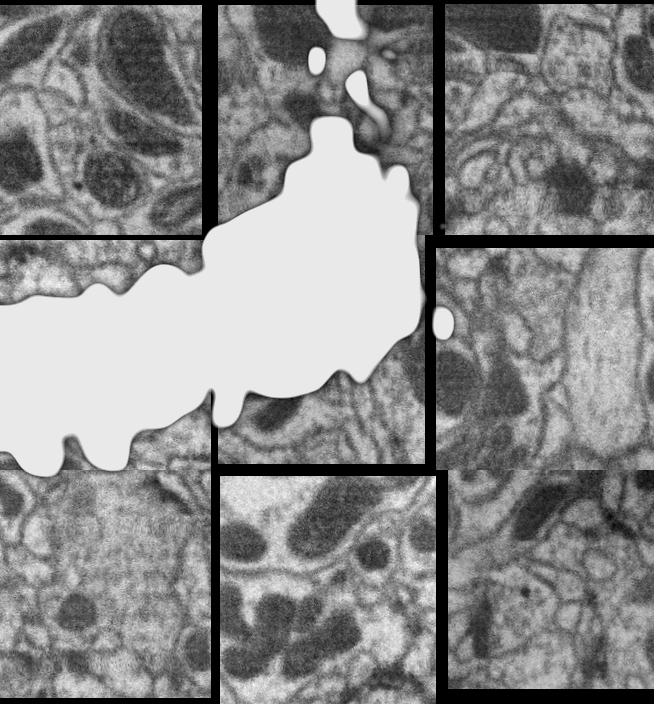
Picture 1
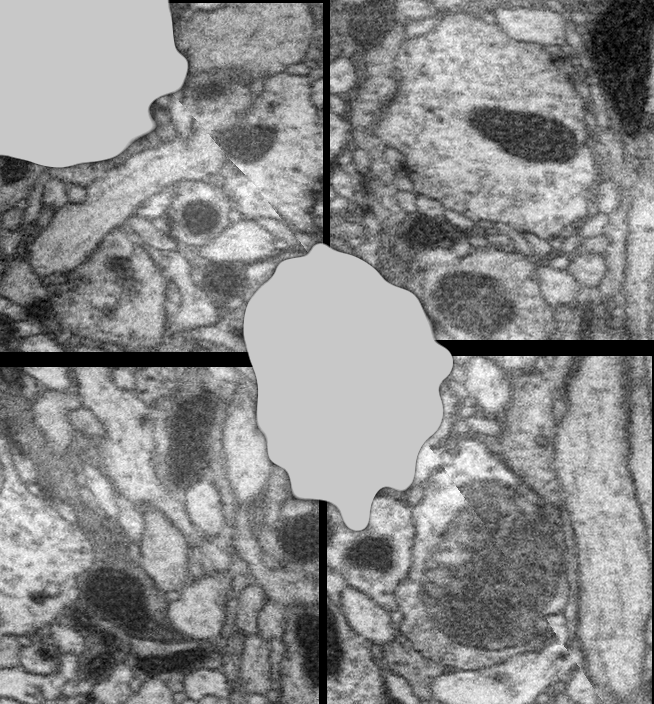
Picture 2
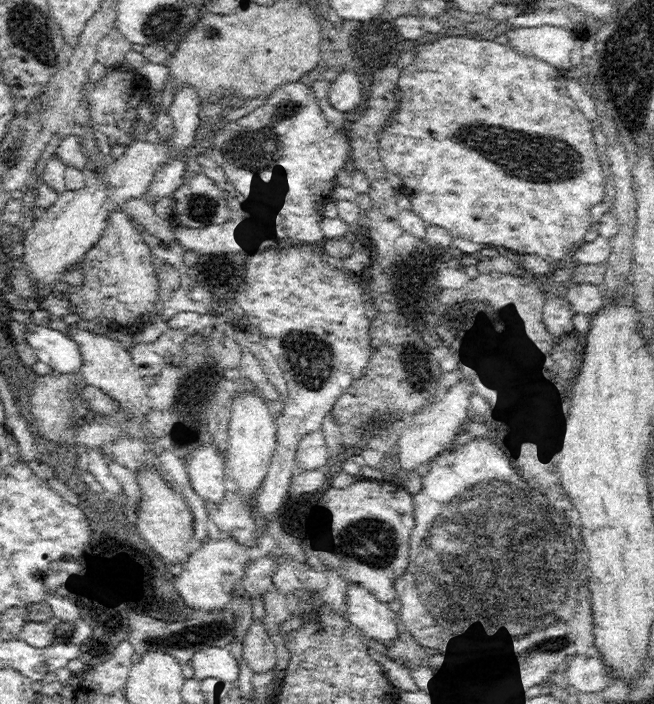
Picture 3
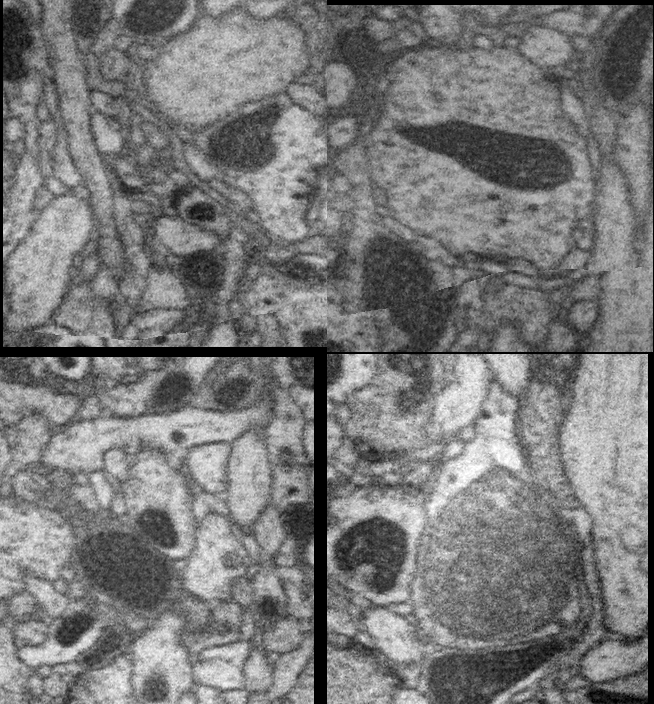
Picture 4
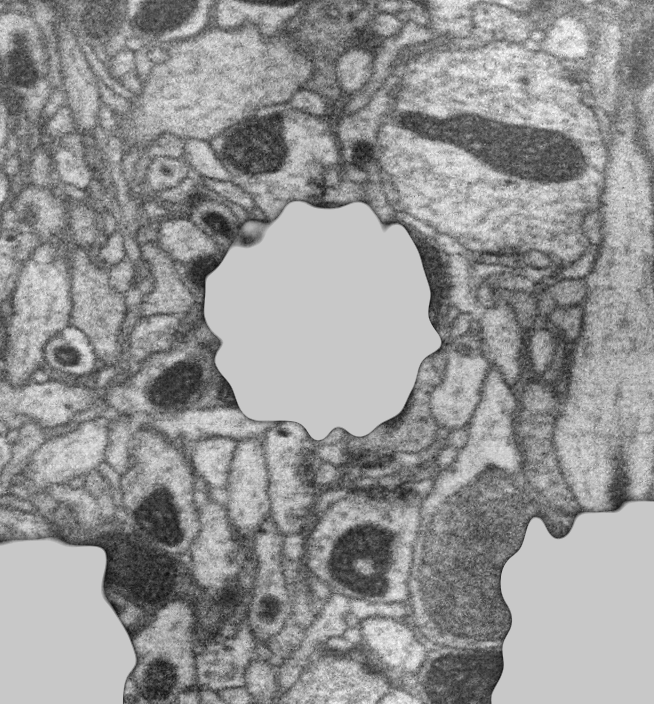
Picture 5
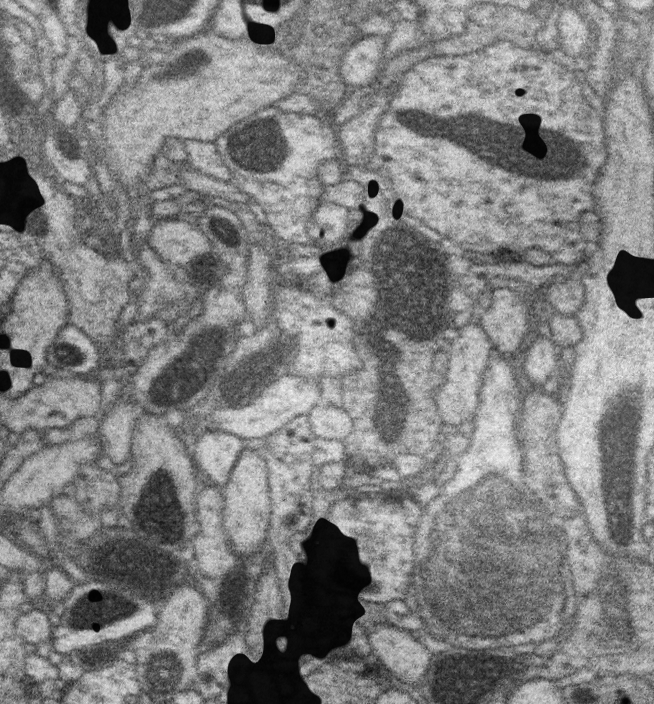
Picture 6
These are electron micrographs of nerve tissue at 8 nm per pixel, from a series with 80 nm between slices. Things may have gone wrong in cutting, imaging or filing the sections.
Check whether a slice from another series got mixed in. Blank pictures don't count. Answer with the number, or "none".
1

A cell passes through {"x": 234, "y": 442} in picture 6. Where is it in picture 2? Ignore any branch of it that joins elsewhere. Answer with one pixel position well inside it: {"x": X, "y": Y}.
{"x": 204, "y": 503}

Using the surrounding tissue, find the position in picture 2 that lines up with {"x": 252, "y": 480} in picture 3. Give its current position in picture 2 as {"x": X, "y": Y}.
{"x": 250, "y": 503}

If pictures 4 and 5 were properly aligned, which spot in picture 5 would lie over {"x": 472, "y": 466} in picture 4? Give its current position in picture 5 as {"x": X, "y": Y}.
{"x": 466, "y": 466}

